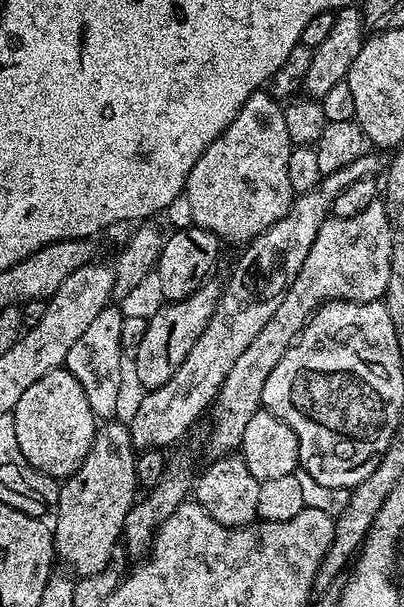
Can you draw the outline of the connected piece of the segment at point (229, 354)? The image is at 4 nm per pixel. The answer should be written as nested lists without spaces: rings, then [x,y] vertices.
[[[367,153],[335,173],[321,175],[317,186],[300,192],[285,216],[259,233],[259,237],[252,239],[242,250],[245,252],[238,257],[229,280],[221,287],[221,296],[215,305],[215,313],[211,313],[211,321],[207,321],[207,329],[199,333],[199,341],[191,345],[191,353],[183,357],[183,365],[171,373],[171,381],[163,381],[163,385],[146,390],[133,416],[127,419],[129,436],[138,452],[172,448],[172,443],[180,435],[187,434],[189,426],[204,411],[206,414],[207,408],[216,400],[227,373],[231,373],[235,366],[235,360],[247,349],[247,345],[251,345],[251,341],[255,341],[263,325],[271,321],[299,269],[303,269],[303,260],[311,250],[315,236],[322,223],[330,218],[335,197],[339,197],[347,185],[376,176],[376,171],[382,170],[383,159],[381,163],[380,157],[373,154],[377,153]]]

